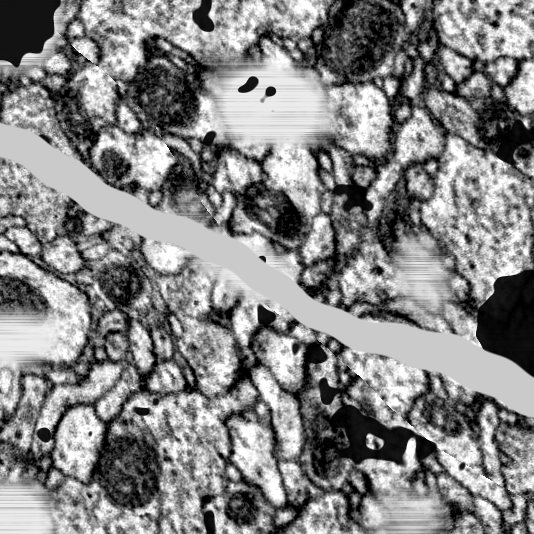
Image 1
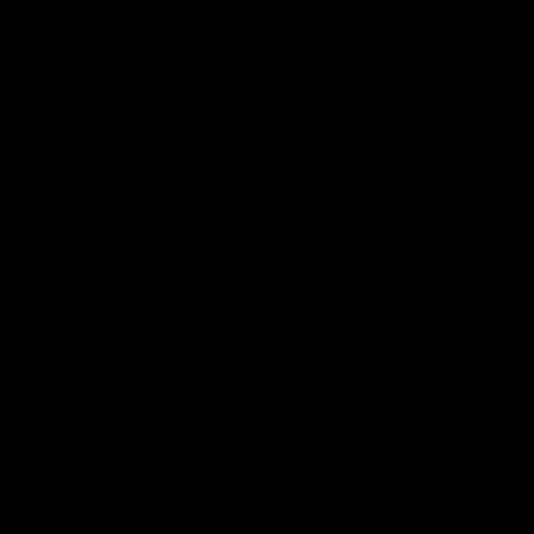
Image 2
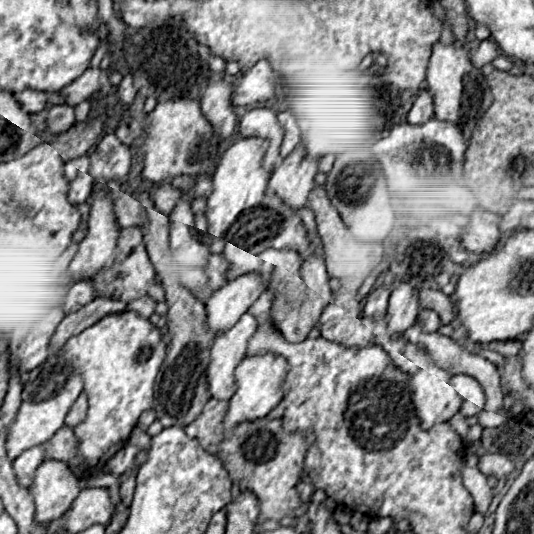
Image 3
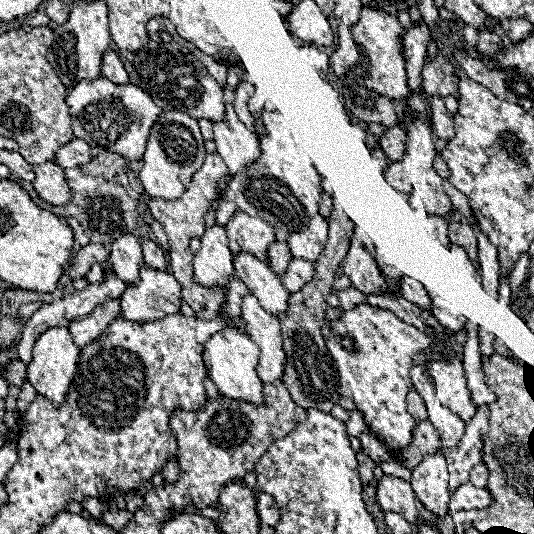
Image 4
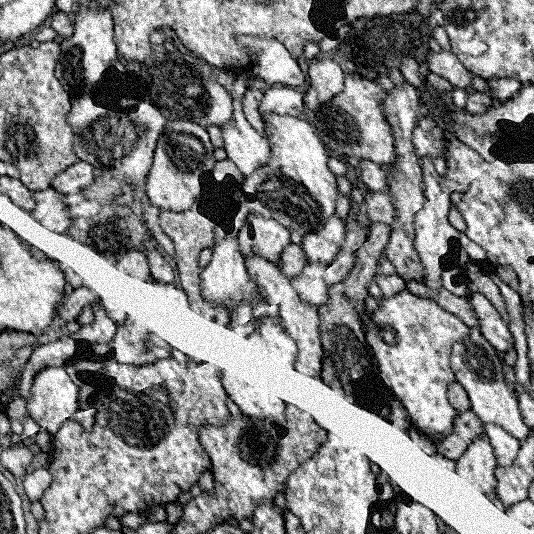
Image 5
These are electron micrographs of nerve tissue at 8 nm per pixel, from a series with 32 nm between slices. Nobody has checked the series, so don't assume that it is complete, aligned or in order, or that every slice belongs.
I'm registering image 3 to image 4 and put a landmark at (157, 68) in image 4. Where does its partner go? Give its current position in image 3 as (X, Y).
(378, 103)

